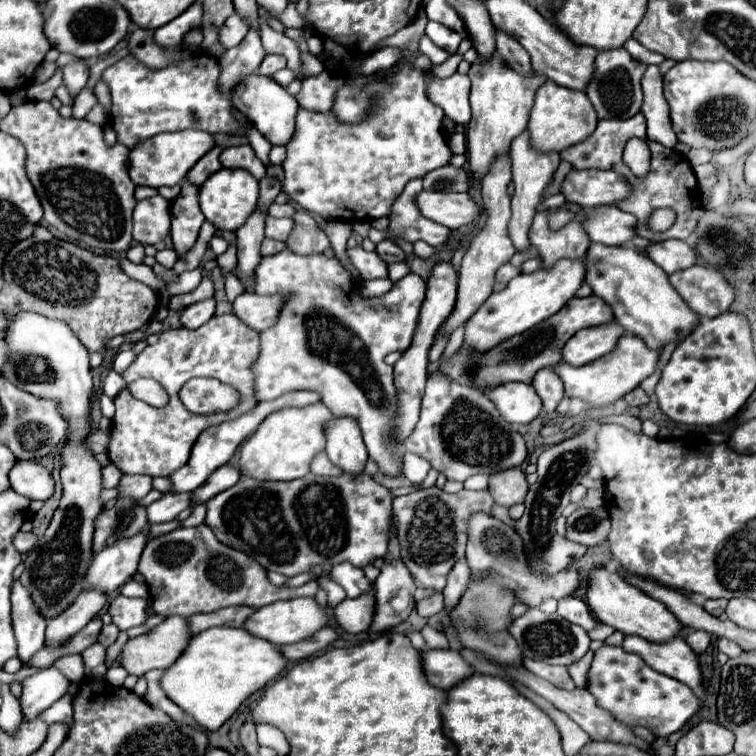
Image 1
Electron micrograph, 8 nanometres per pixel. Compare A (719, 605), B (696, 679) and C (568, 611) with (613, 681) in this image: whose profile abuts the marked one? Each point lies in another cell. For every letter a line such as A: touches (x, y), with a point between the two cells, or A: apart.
A: apart
B: touches (657, 669)
C: apart

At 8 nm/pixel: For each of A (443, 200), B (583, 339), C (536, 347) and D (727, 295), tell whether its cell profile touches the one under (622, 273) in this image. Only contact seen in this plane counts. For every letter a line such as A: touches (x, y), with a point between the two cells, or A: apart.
A: apart
B: touches (620, 325)
C: touches (606, 304)
D: touches (682, 298)

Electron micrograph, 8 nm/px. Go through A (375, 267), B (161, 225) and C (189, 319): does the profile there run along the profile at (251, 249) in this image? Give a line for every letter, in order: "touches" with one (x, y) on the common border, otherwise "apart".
A: apart
B: apart
C: apart

